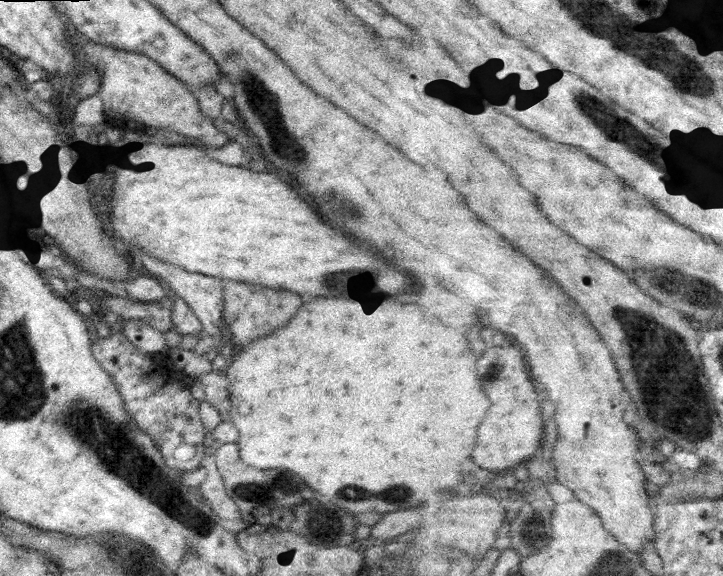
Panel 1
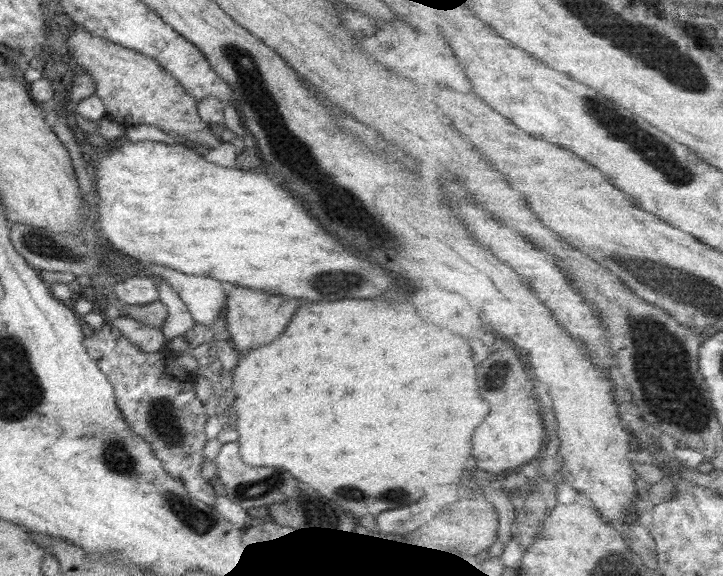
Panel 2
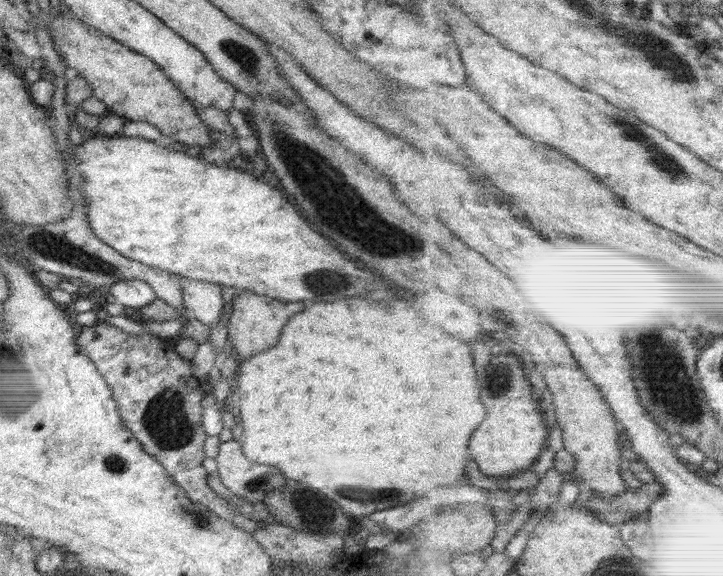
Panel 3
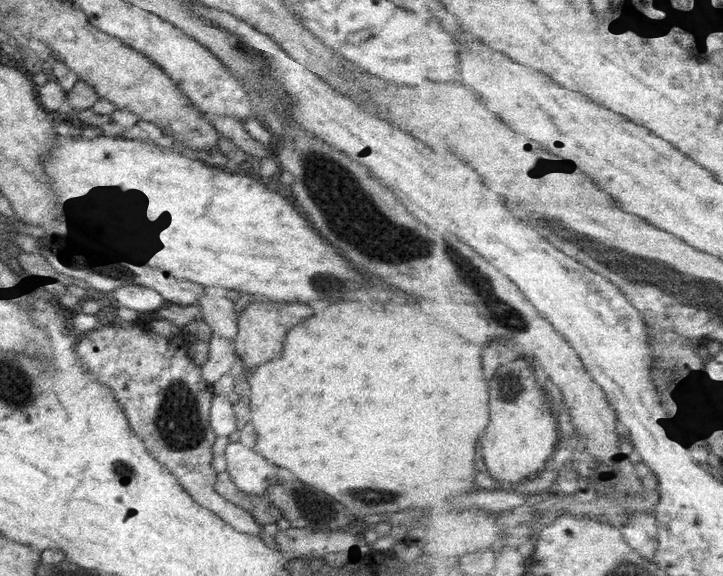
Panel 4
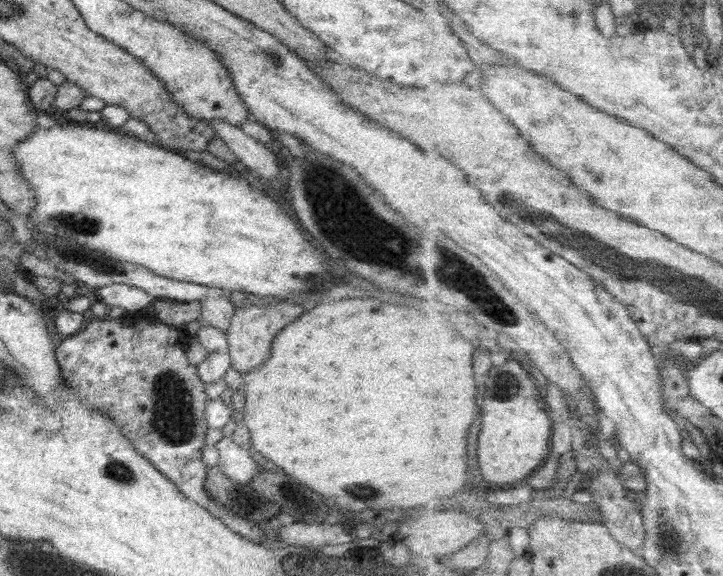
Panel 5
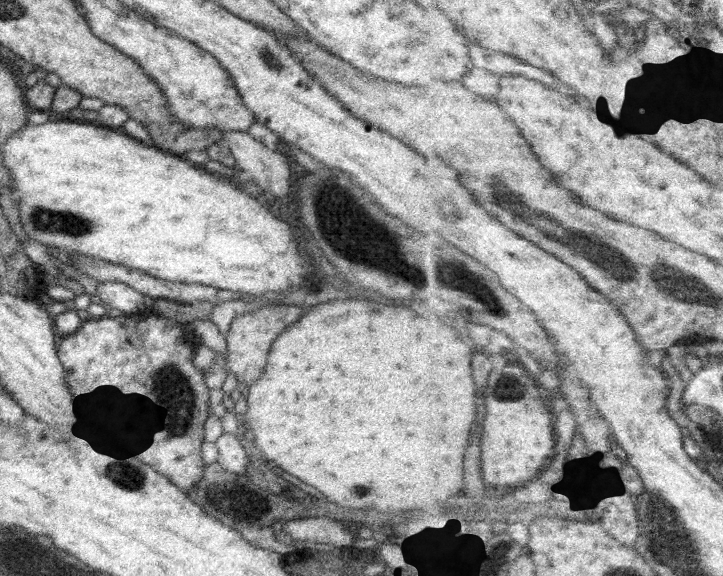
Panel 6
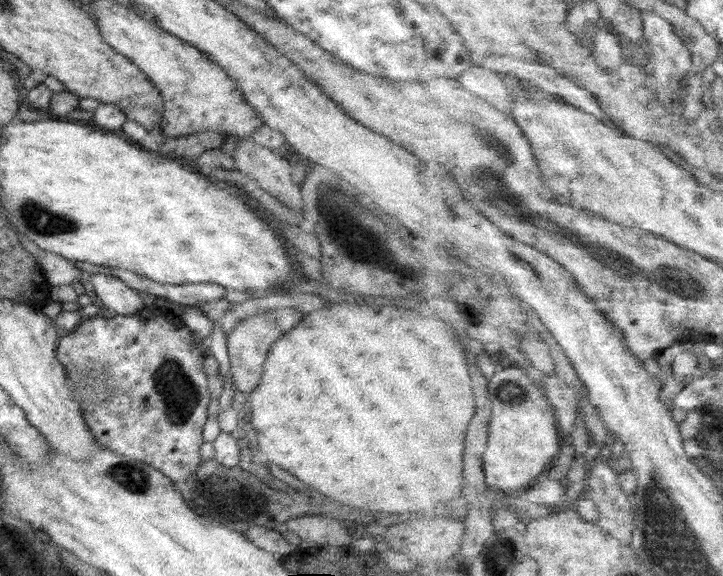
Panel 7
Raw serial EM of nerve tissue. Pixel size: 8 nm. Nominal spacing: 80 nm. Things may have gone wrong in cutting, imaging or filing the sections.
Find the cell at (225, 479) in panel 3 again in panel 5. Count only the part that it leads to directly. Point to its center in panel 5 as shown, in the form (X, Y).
(233, 461)

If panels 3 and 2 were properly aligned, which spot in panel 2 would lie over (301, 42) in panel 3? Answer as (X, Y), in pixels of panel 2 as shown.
(301, 42)

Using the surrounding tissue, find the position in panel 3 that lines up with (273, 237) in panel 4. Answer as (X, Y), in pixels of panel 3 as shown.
(264, 234)

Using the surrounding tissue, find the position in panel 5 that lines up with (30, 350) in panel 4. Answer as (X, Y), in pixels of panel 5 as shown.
(21, 347)

